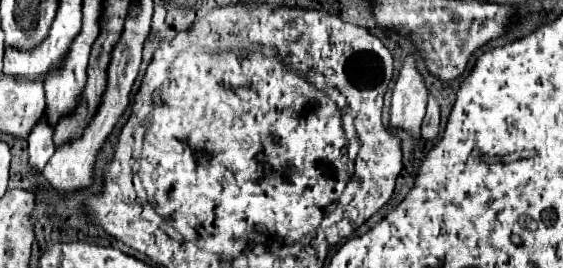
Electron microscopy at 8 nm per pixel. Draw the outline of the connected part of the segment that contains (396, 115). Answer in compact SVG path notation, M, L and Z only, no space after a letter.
M410 55L396 79L392 105L390 105L390 127L408 131L414 139L420 137L420 125L426 113L428 91L424 79L416 69L416 59Z

